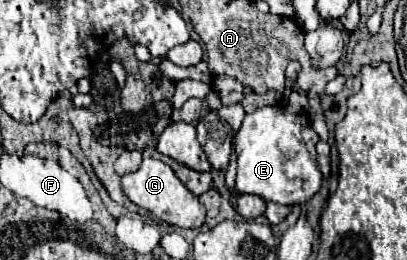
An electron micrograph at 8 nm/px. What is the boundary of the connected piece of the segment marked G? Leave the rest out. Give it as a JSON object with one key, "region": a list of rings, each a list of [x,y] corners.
{"region":[[[145,156],[139,170],[125,174],[121,178],[121,184],[123,184],[123,192],[127,194],[127,198],[131,202],[149,210],[151,214],[155,214],[157,218],[161,218],[167,224],[173,224],[179,228],[199,228],[205,222],[205,208],[199,202],[199,198],[185,188],[185,184],[175,176],[171,166],[167,166],[165,162],[161,162],[157,158]]]}

